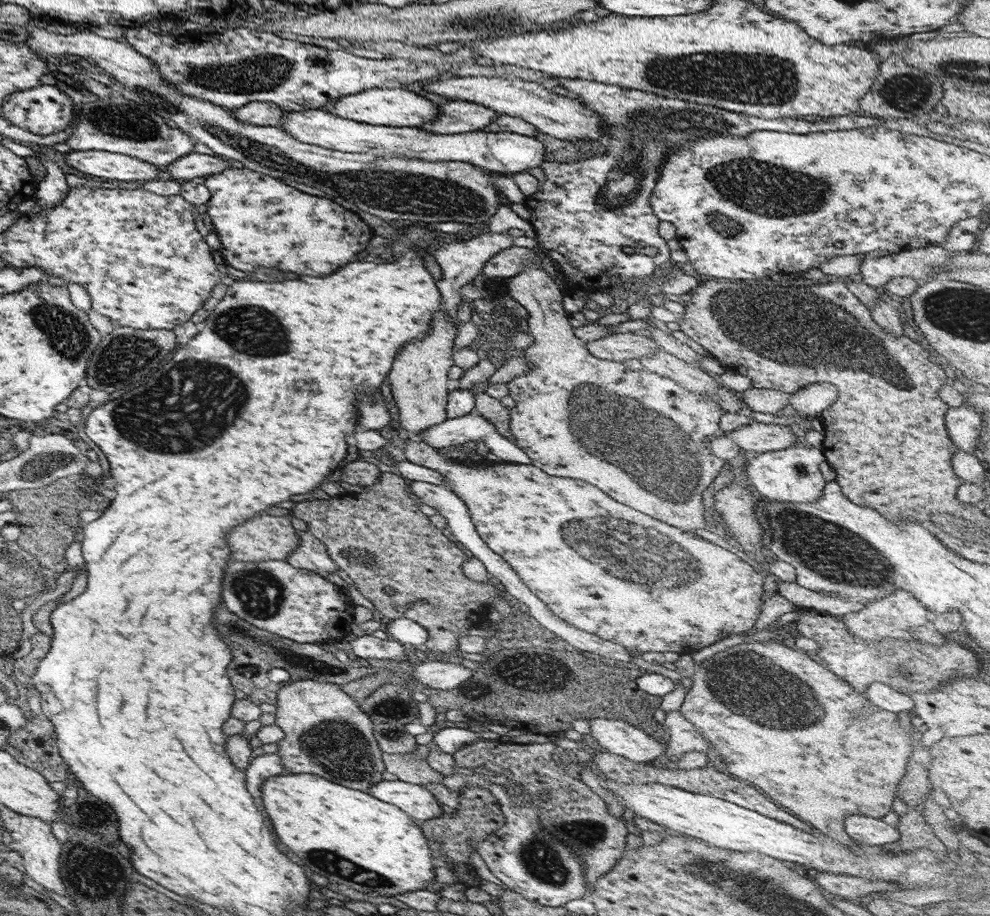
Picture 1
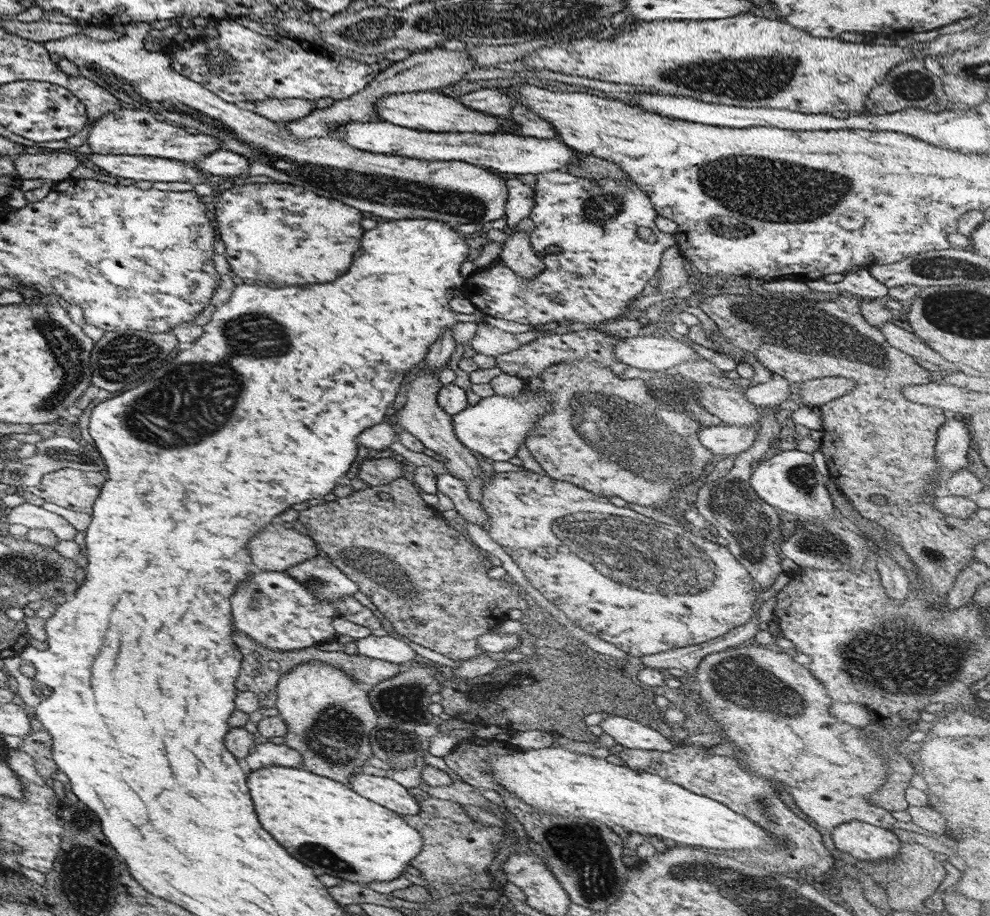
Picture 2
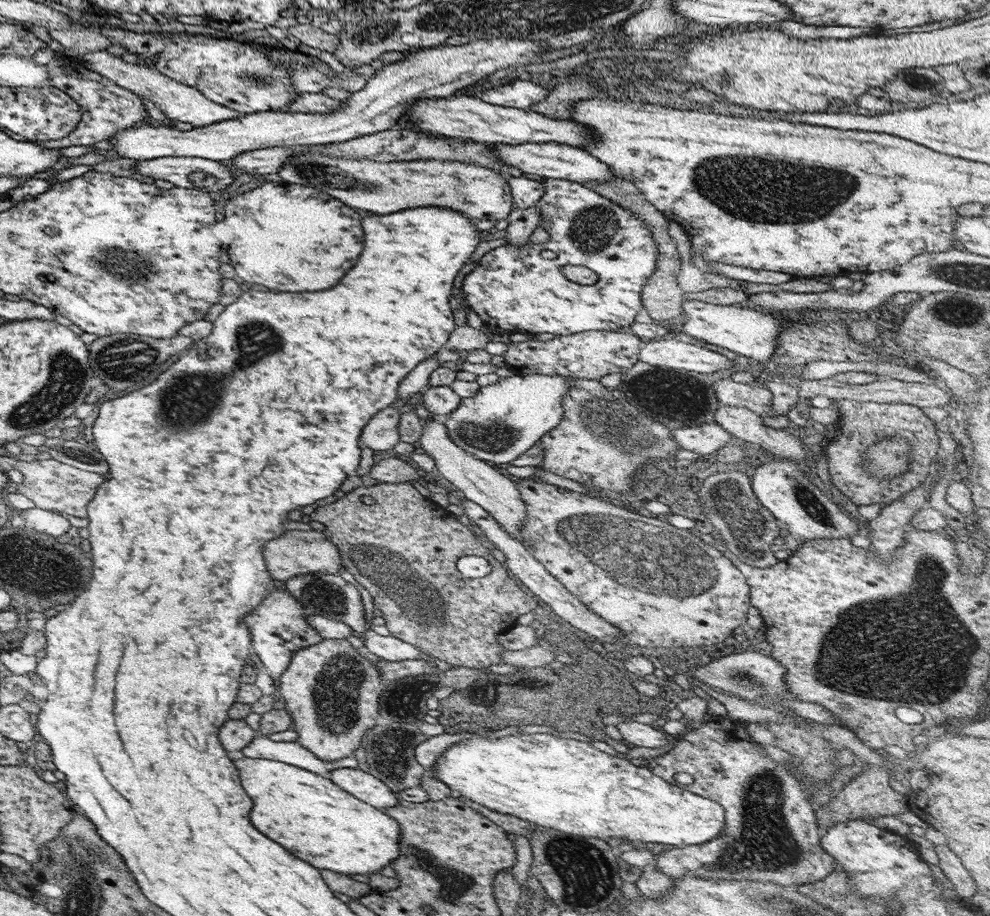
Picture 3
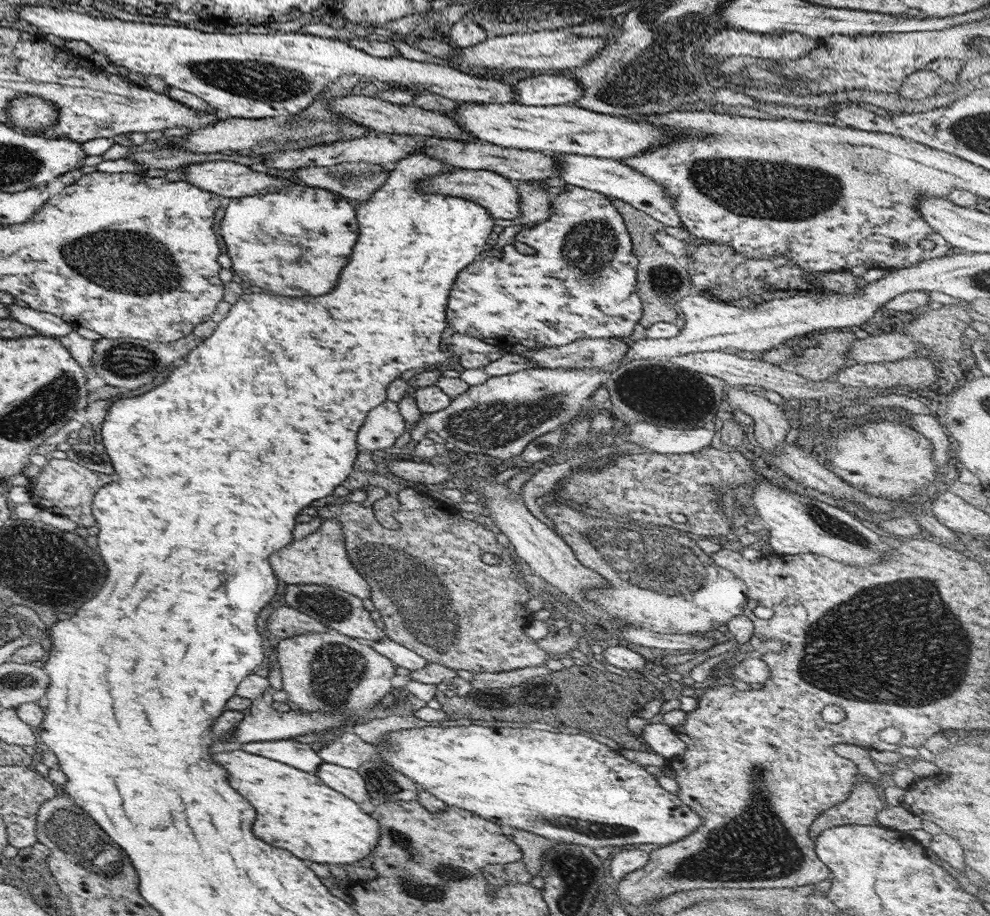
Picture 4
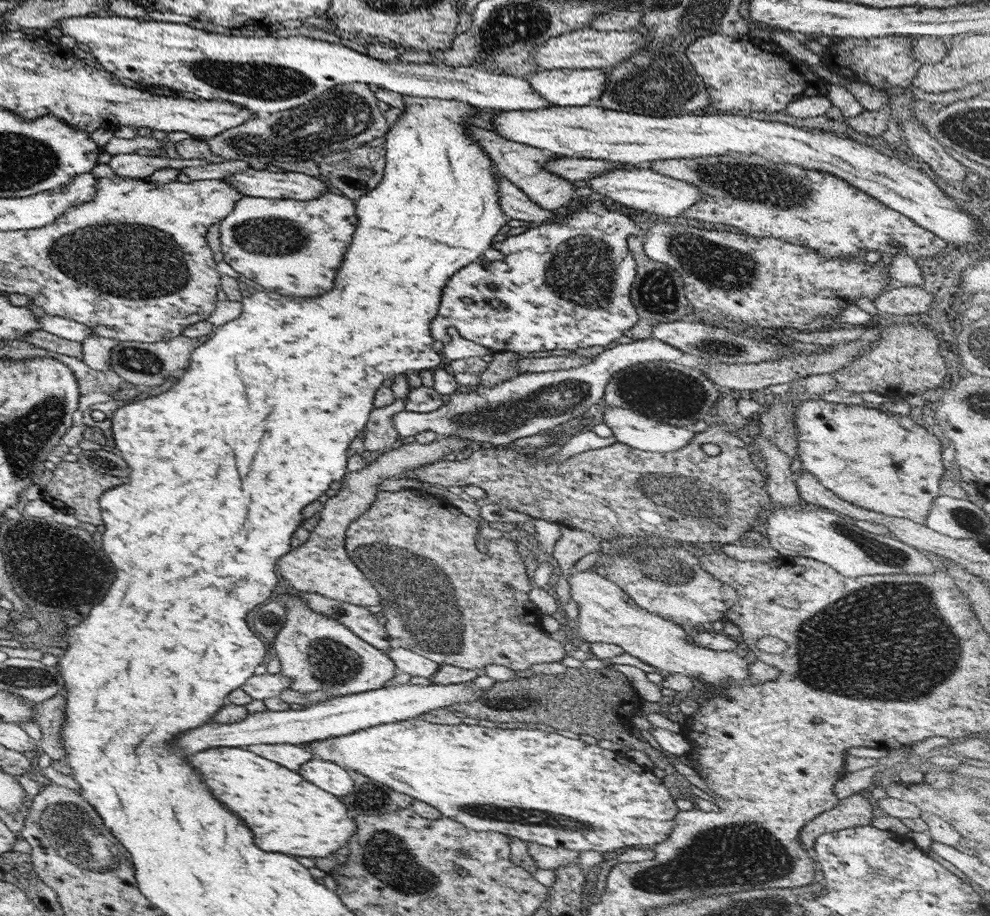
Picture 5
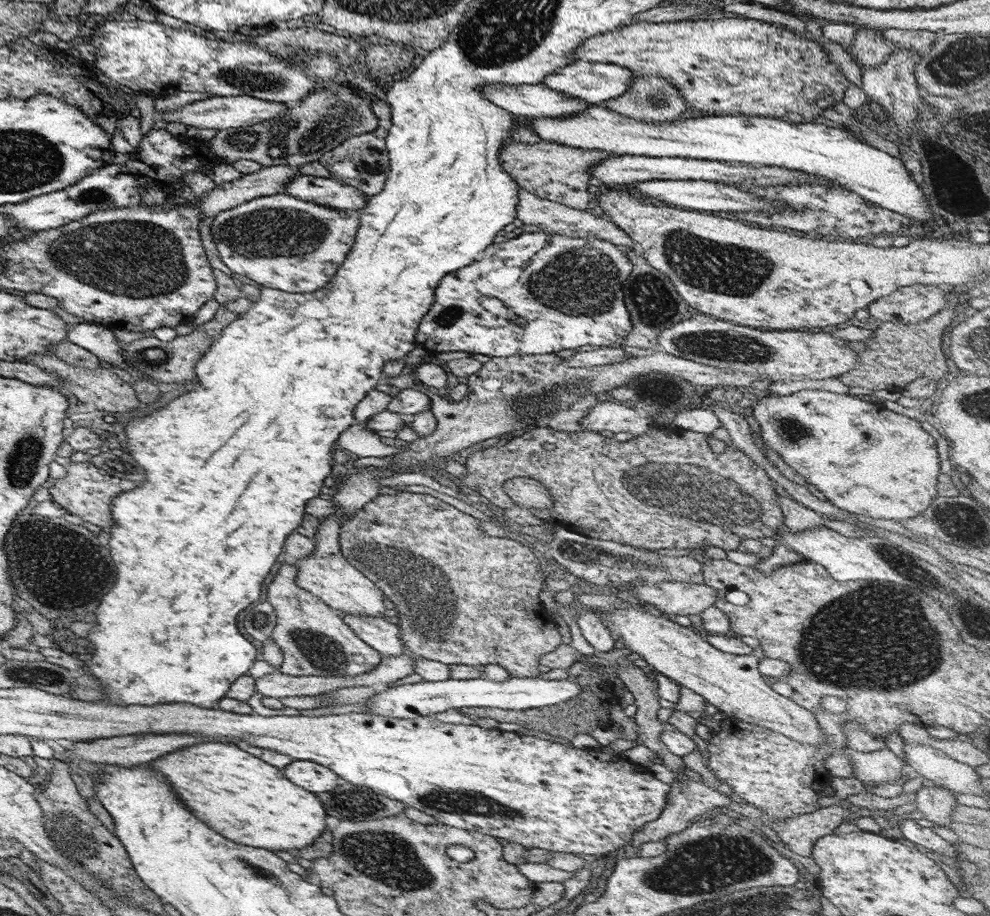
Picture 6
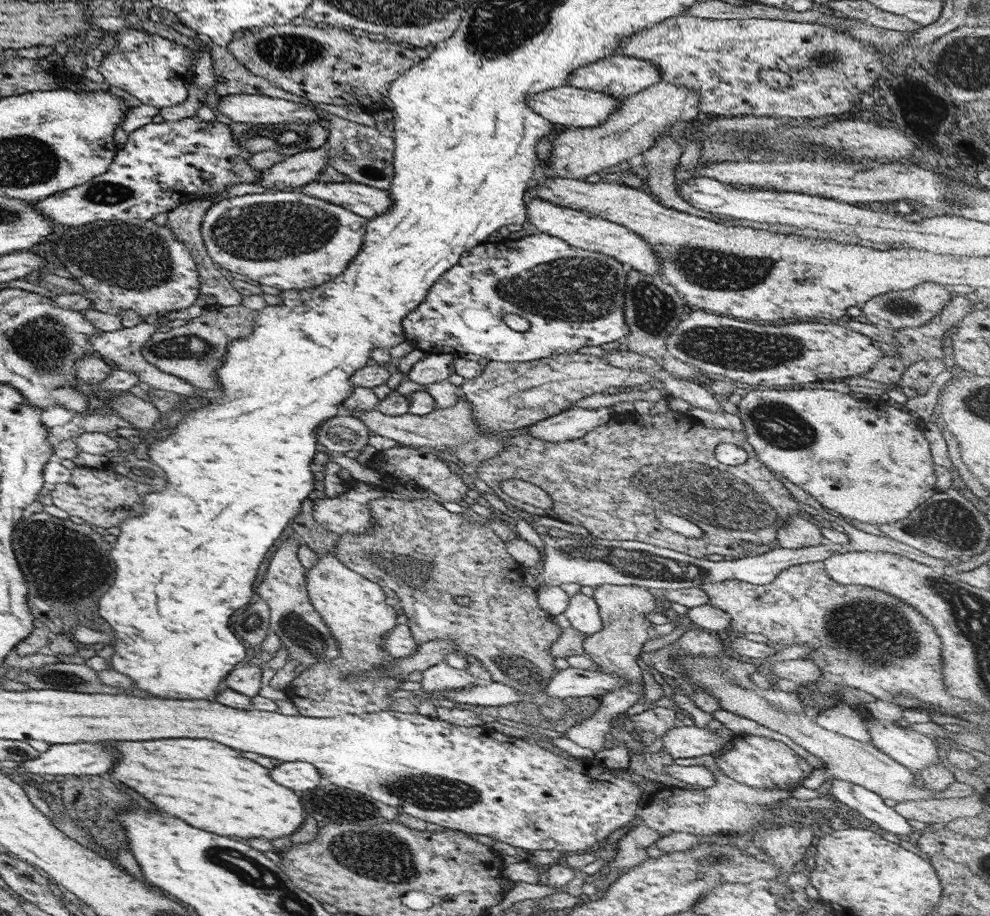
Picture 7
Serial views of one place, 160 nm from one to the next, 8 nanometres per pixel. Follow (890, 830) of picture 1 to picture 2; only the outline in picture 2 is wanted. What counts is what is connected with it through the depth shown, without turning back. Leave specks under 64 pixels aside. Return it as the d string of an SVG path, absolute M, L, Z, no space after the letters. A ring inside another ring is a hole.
M859 821L844 822L830 830L831 842L837 852L849 854L856 860L879 862L896 858L900 841L879 826Z

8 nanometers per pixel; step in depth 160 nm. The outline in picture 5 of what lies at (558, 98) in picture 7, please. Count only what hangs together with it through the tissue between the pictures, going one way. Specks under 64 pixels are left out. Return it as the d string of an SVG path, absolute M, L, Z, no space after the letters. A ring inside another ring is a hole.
M103 14L96 16L71 16L62 18L56 26L65 36L71 36L76 42L88 45L91 55L103 70L113 76L129 78L143 87L167 86L177 93L190 92L206 101L218 100L232 102L247 109L255 116L289 110L305 104L337 84L363 82L375 84L377 88L391 90L407 97L429 97L441 100L466 102L477 110L539 110L550 104L540 97L530 84L520 77L490 72L475 66L445 66L429 64L406 64L398 61L380 62L364 56L340 44L291 36L291 38L269 38L265 34L230 34L229 36L203 31L186 24L162 21L144 21L136 18L123 18Z

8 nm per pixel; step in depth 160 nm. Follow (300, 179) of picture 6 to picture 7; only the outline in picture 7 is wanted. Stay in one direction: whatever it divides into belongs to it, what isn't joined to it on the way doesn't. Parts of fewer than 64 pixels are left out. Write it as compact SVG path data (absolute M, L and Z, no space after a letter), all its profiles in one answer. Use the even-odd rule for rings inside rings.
M313 180L299 188L305 196L313 196L319 200L342 206L353 214L364 219L371 219L390 209L387 191L344 180L341 182L323 182Z

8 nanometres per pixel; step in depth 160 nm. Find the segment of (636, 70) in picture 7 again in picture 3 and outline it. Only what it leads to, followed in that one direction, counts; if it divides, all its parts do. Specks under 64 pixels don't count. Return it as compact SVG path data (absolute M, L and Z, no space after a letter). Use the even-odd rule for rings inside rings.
M525 79L505 82L499 86L485 89L475 97L492 105L529 109L530 106L543 102L548 95L545 85L535 84Z

